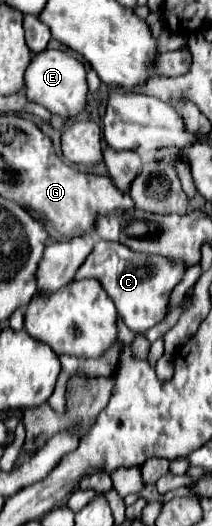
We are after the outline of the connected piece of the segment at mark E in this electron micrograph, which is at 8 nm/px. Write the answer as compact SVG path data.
M46 49L34 55L28 71L26 71L26 97L42 107L46 107L52 115L72 119L86 109L88 101L88 83L84 63L66 51Z

